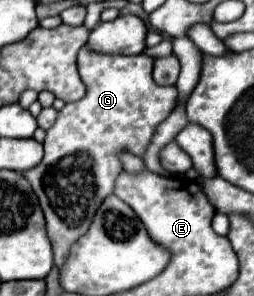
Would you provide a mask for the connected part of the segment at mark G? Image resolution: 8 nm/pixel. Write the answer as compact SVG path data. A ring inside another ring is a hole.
M83 46L77 54L77 66L79 76L87 88L85 96L77 102L69 102L63 106L63 110L57 116L57 122L53 128L47 130L45 138L45 158L39 166L25 172L23 176L31 182L33 192L39 198L39 204L43 208L45 220L47 220L47 234L53 244L55 252L55 266L61 268L67 260L71 244L79 240L89 230L89 224L99 208L99 204L113 194L113 186L117 176L123 170L123 164L119 160L121 152L129 152L133 156L143 158L155 128L171 114L177 102L177 88L175 86L157 86L151 78L153 70L153 58L147 54L137 56L121 56L121 54L99 54L93 52L89 46Z

